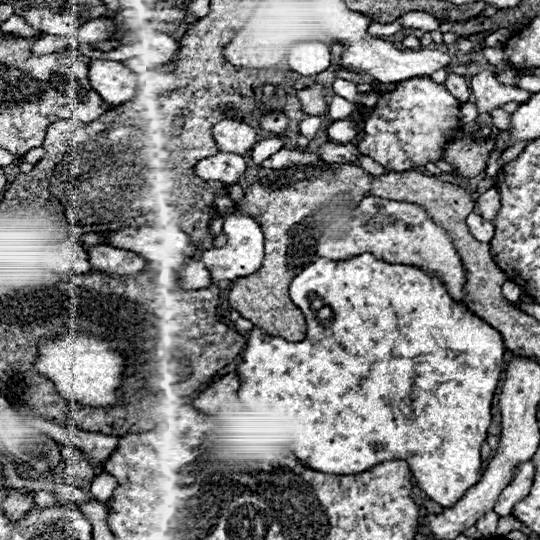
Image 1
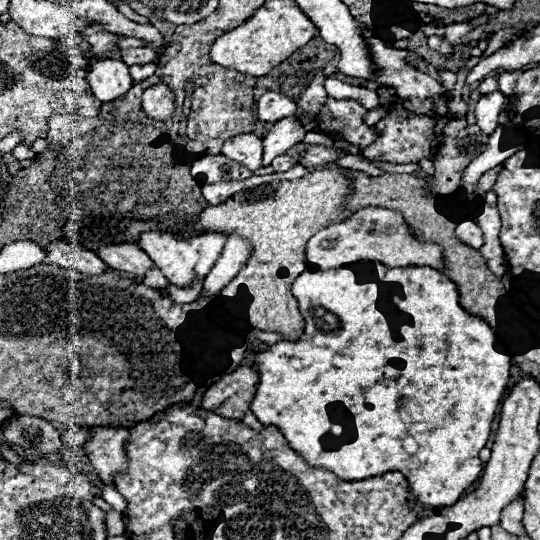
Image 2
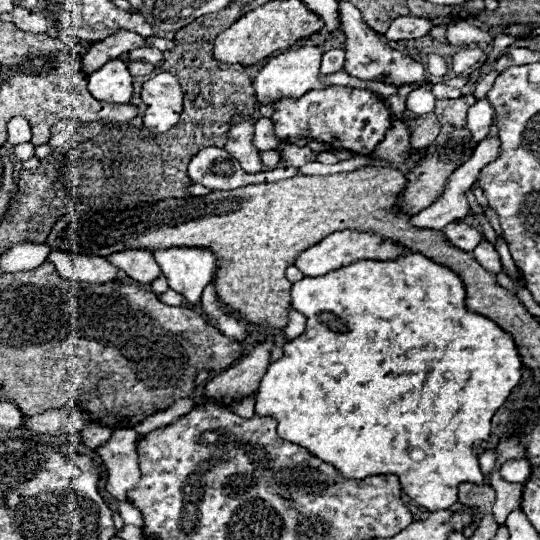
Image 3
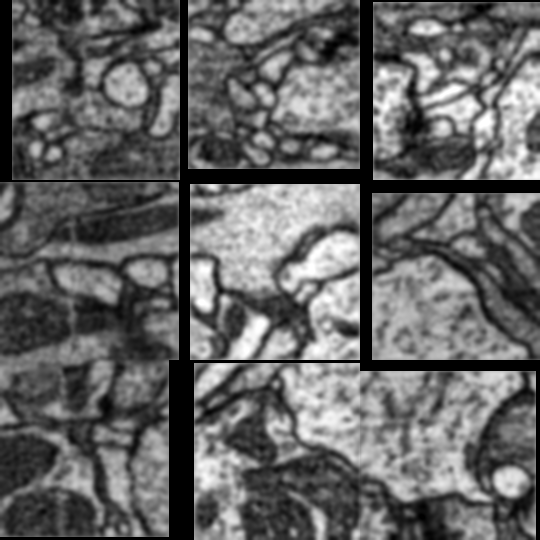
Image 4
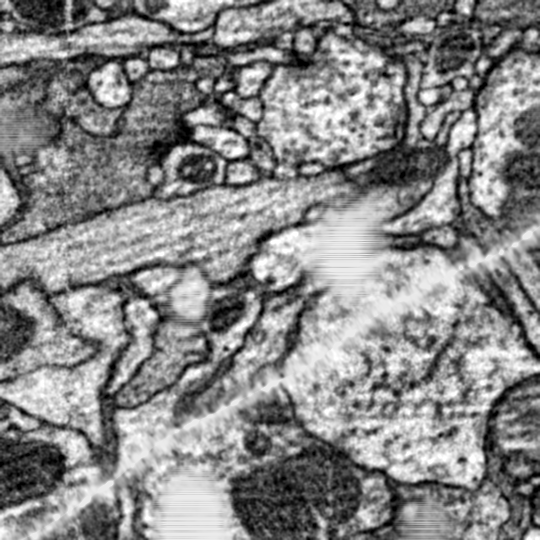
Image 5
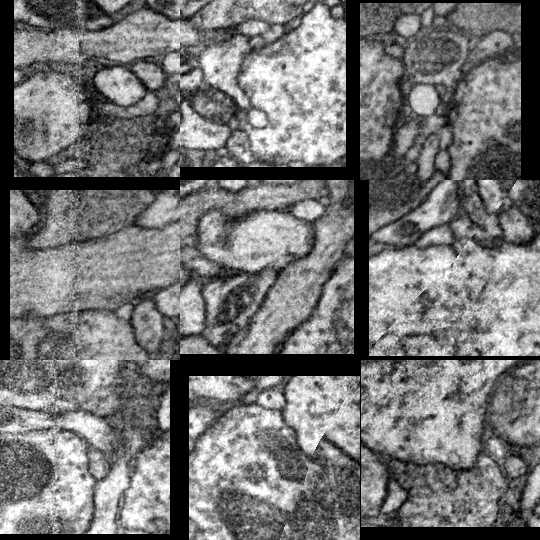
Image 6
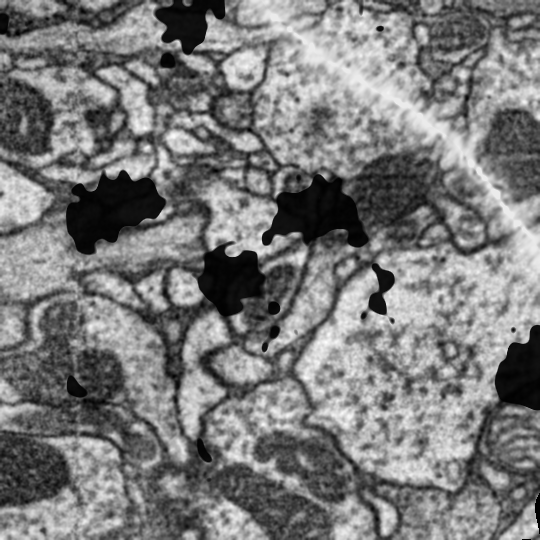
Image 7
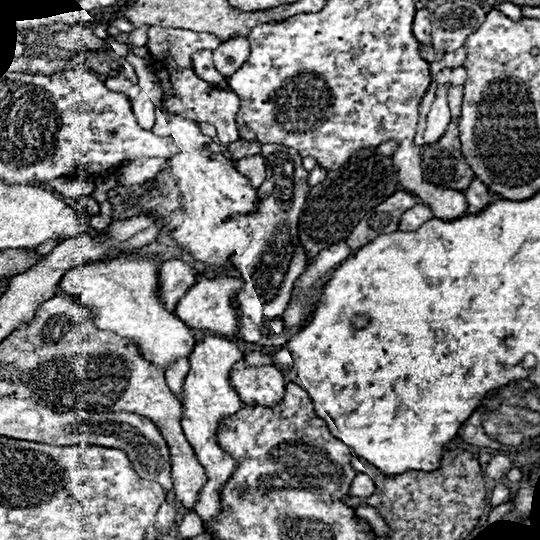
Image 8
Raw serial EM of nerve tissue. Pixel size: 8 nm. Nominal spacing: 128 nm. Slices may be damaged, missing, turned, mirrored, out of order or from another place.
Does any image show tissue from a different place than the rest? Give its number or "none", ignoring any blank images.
none

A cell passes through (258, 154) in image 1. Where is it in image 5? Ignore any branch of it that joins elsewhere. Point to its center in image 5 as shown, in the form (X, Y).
(213, 115)

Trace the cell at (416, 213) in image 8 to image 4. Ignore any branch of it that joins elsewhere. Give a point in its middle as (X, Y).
(468, 246)

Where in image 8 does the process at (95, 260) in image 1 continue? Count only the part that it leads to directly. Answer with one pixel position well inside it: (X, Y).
(209, 306)

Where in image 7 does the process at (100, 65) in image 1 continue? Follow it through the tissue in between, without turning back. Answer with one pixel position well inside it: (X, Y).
(133, 93)

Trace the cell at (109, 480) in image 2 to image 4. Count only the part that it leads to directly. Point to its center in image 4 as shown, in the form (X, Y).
(115, 463)

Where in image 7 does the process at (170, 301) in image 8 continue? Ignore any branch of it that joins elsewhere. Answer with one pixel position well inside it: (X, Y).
(151, 289)

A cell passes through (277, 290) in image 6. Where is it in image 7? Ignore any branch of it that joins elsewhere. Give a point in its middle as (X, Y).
(389, 189)

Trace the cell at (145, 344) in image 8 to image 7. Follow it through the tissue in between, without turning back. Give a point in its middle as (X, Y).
(109, 284)

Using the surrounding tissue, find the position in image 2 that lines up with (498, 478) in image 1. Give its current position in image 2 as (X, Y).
(498, 484)

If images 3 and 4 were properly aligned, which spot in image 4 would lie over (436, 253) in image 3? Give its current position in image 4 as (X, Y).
(448, 265)

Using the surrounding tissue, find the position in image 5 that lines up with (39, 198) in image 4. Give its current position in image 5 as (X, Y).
(34, 201)

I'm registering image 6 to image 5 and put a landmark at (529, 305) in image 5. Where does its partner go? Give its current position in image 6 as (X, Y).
(538, 294)

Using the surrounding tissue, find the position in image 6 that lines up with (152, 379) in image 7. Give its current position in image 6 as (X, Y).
(130, 378)

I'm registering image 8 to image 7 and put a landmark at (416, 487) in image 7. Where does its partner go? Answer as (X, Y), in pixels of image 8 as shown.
(403, 469)

